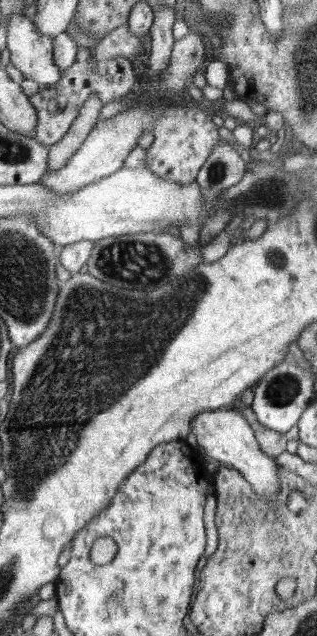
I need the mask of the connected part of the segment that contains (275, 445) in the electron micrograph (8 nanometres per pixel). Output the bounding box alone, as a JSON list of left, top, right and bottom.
[231,399,288,458]

